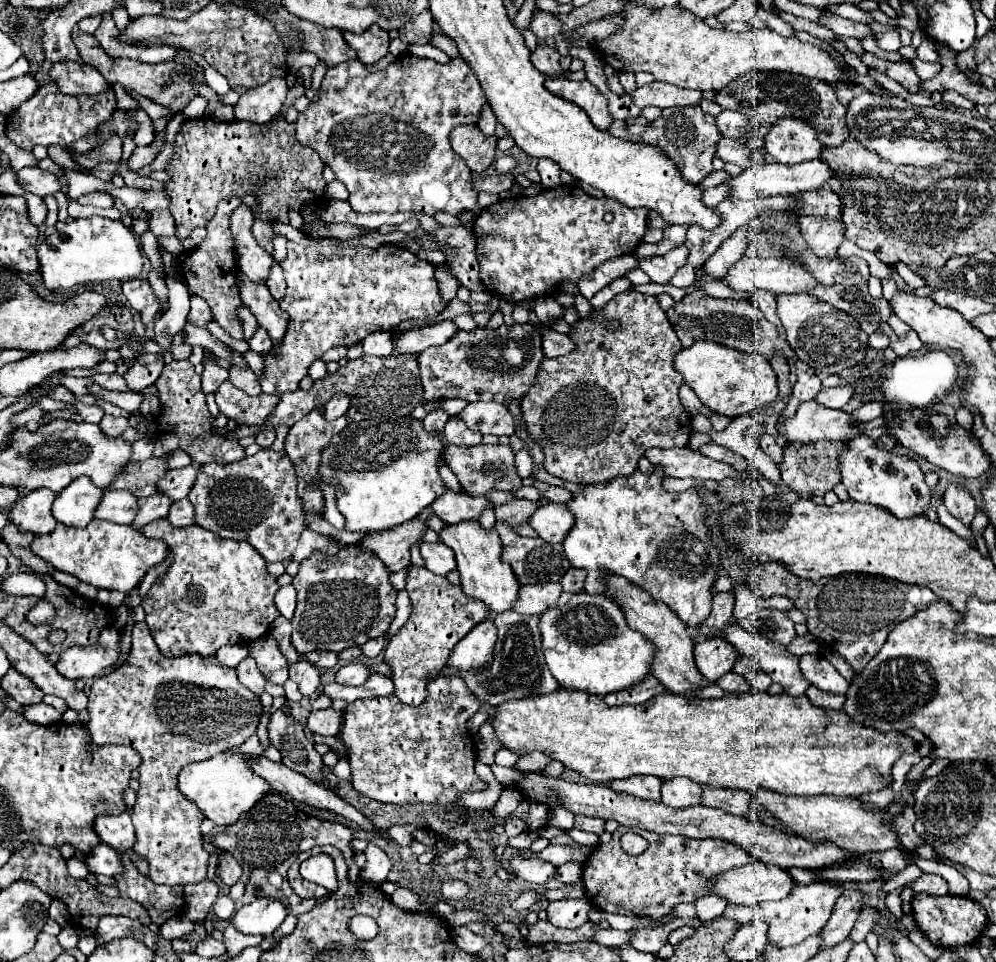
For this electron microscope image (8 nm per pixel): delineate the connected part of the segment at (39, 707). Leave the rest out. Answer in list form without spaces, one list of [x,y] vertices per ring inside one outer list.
[[[34,704],[34,706],[24,706],[22,710],[22,716],[28,720],[28,722],[34,722],[34,724],[54,724],[58,722],[62,716],[58,710],[54,710],[52,706],[48,704]]]

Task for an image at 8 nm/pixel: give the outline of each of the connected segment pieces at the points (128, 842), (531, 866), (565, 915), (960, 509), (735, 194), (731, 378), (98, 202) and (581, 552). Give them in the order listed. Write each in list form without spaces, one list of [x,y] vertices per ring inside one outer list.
[[[126,812],[120,816],[100,816],[94,826],[100,840],[116,850],[130,850],[136,842],[136,830],[132,826],[131,816]]]
[[[508,854],[508,864],[510,864],[510,870],[530,882],[530,884],[544,884],[548,882],[552,876],[554,876],[554,870],[556,866],[552,866],[550,862],[540,862],[540,858],[526,858],[522,854]]]
[[[574,898],[574,900],[558,900],[550,902],[546,908],[548,920],[556,928],[580,928],[588,922],[590,902],[586,898]]]
[[[948,484],[946,492],[944,492],[944,506],[954,518],[962,520],[970,528],[970,524],[976,516],[976,502],[964,486]]]
[[[810,160],[810,162],[792,164],[792,166],[772,162],[772,164],[764,164],[764,166],[756,166],[756,168],[746,168],[746,170],[742,170],[742,174],[728,178],[726,184],[730,186],[730,196],[732,198],[750,200],[750,198],[756,198],[756,196],[758,198],[790,196],[790,194],[800,194],[800,192],[806,192],[806,190],[816,190],[822,184],[826,184],[832,176],[834,176],[834,172],[822,160]]]
[[[698,340],[690,348],[674,356],[674,368],[682,374],[684,382],[696,392],[700,402],[722,416],[742,416],[746,412],[770,406],[778,396],[778,380],[772,366],[756,354],[730,350],[716,342]]]
[[[92,192],[92,194],[84,194],[76,200],[78,204],[90,204],[90,206],[96,206],[96,208],[112,208],[114,206],[114,200],[104,194],[104,192]]]
[[[636,470],[630,476],[618,476],[604,484],[588,484],[584,490],[574,492],[572,500],[566,502],[568,510],[574,514],[576,522],[566,534],[562,546],[574,568],[586,570],[586,592],[604,594],[604,584],[600,572],[608,570],[612,574],[628,578],[632,584],[644,588],[656,600],[662,600],[684,624],[690,628],[698,626],[710,614],[712,584],[716,580],[716,570],[720,564],[718,550],[710,540],[708,528],[704,524],[704,504],[694,492],[694,488],[678,494],[670,494],[662,488],[664,472],[656,470],[646,476]]]

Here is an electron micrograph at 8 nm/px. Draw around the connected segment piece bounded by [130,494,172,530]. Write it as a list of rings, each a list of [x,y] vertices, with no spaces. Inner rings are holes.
[[[154,494],[154,496],[148,496],[148,498],[140,498],[138,500],[138,514],[136,514],[136,518],[130,526],[134,530],[142,530],[142,526],[150,524],[152,520],[166,518],[170,504],[172,504],[170,498],[164,496],[164,494]]]

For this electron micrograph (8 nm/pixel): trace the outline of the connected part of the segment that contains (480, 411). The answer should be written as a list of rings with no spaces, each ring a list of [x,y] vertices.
[[[472,402],[458,414],[458,418],[462,418],[462,422],[466,422],[470,430],[476,430],[480,434],[514,434],[514,418],[508,408],[498,402]]]

